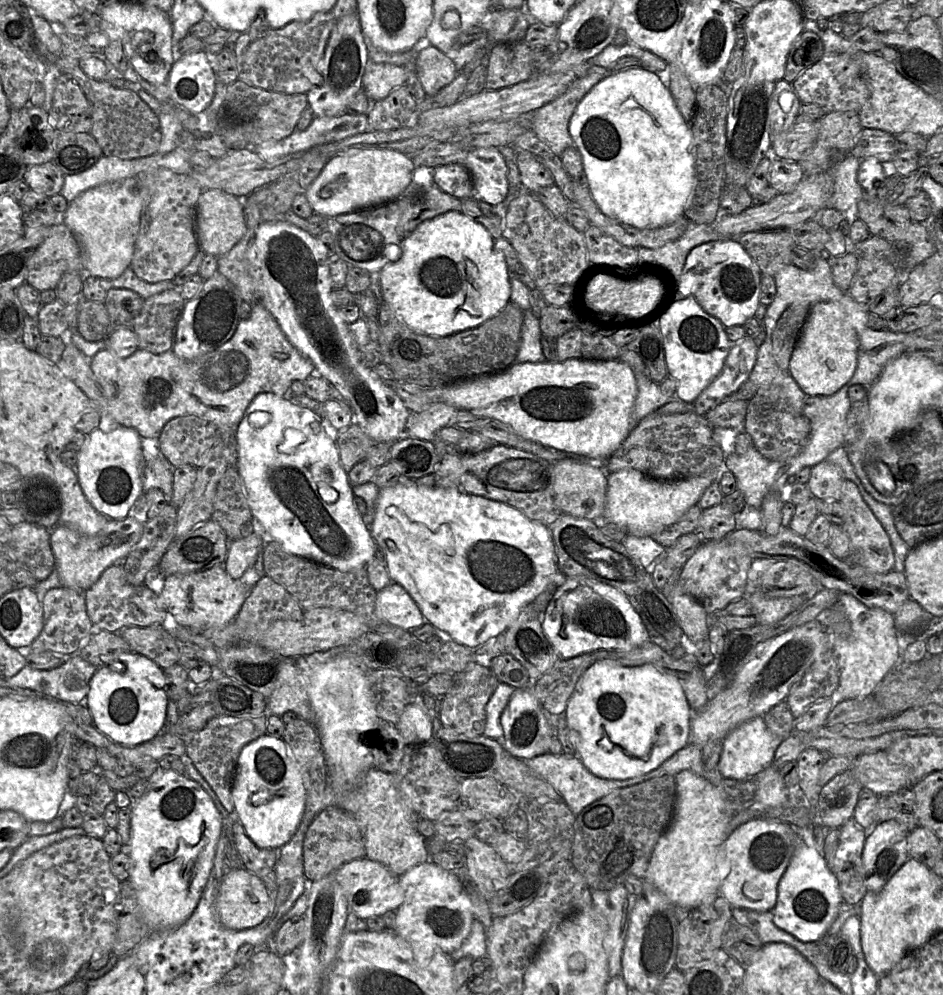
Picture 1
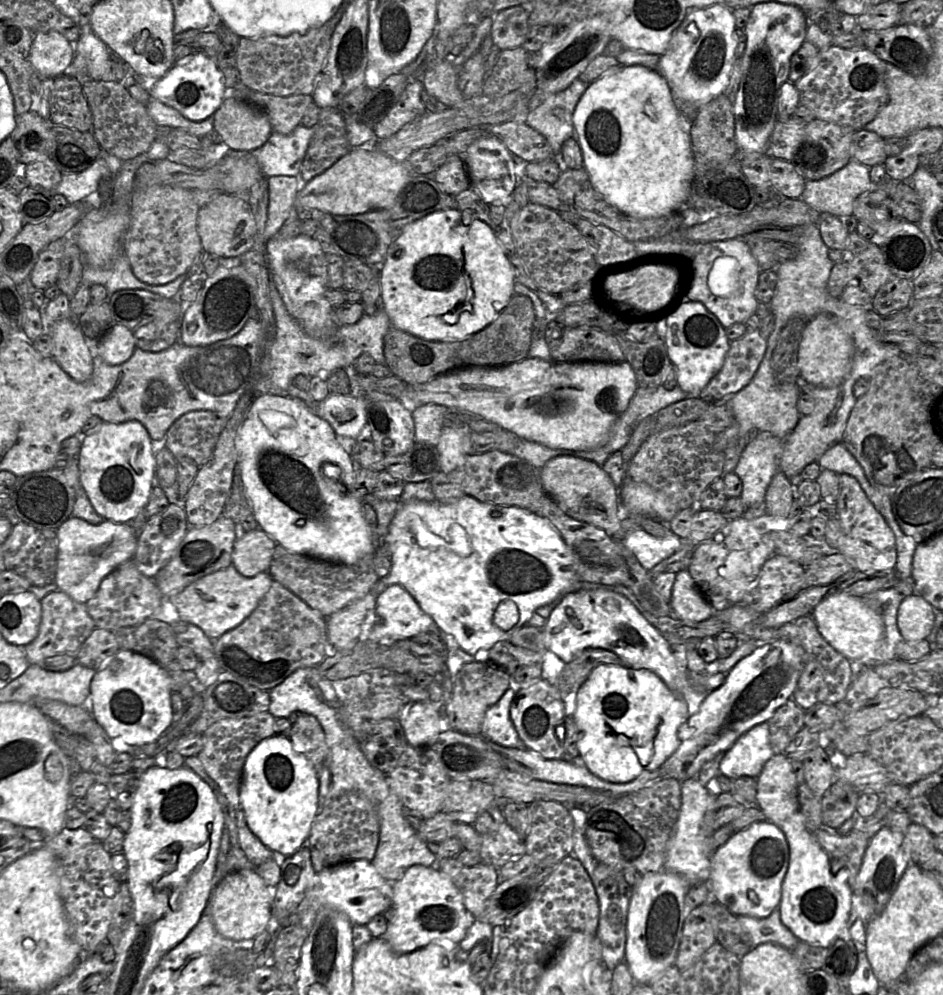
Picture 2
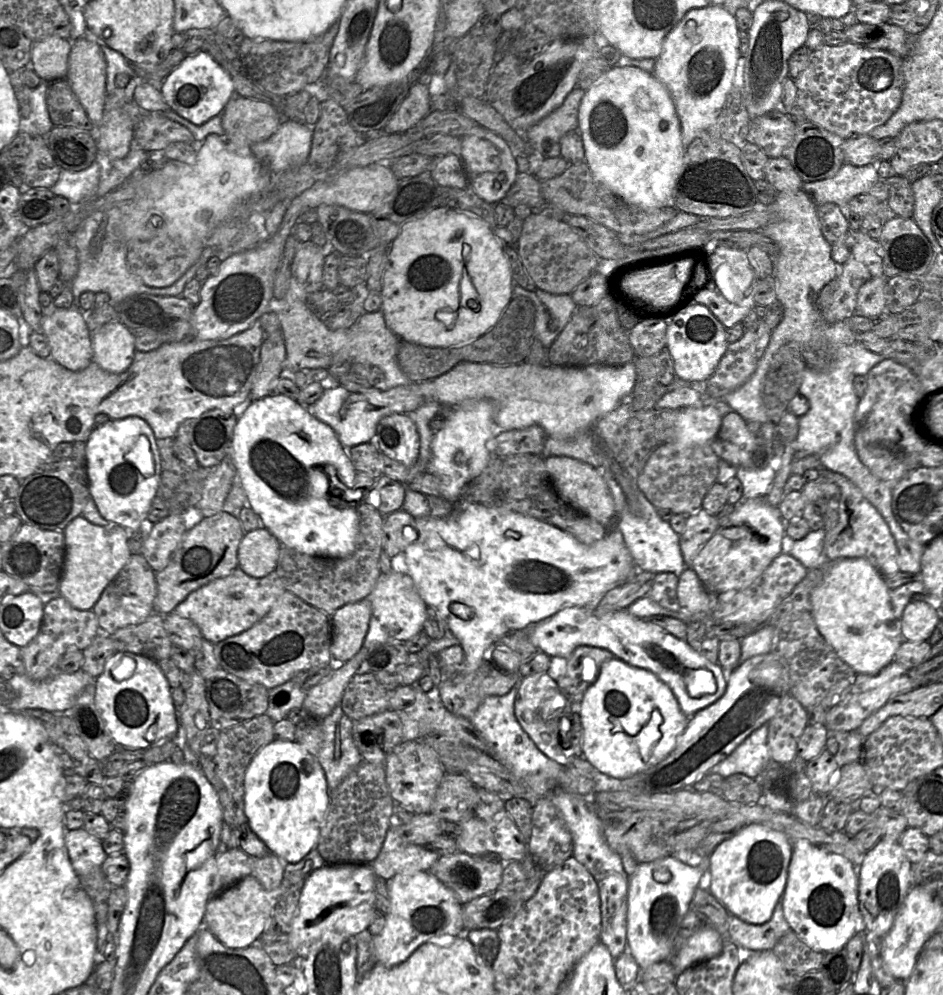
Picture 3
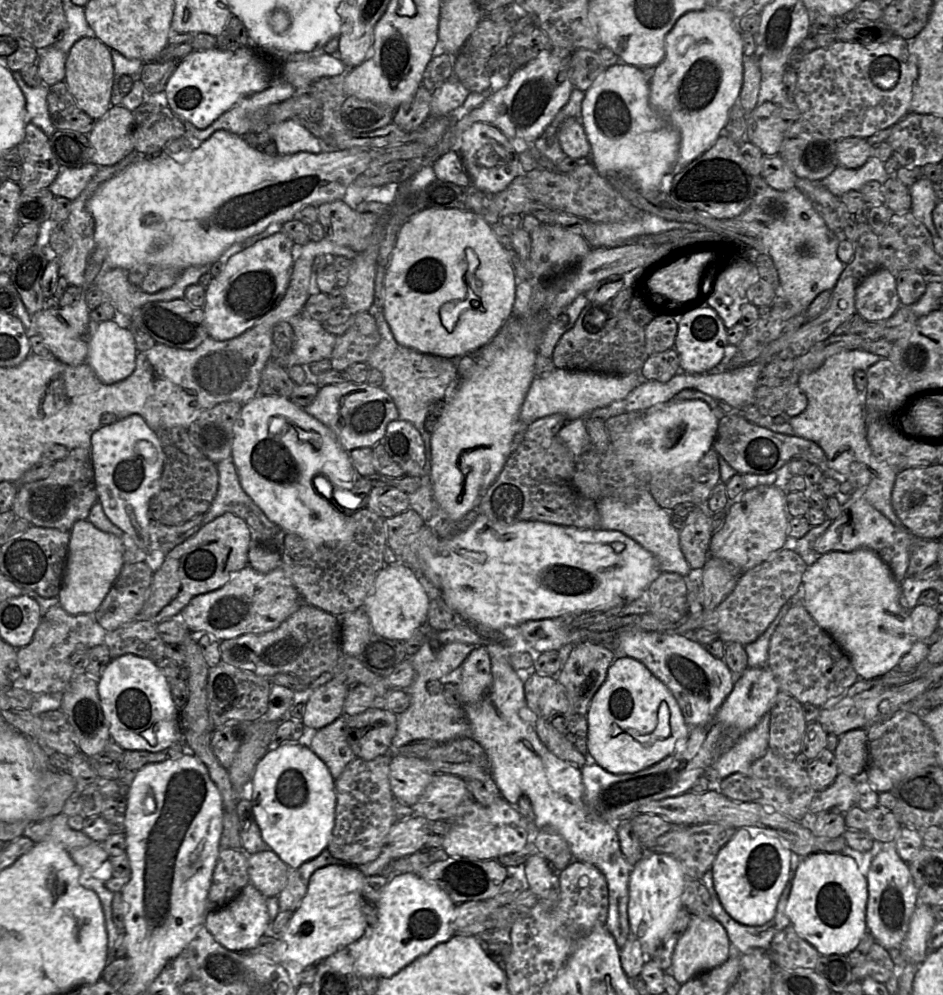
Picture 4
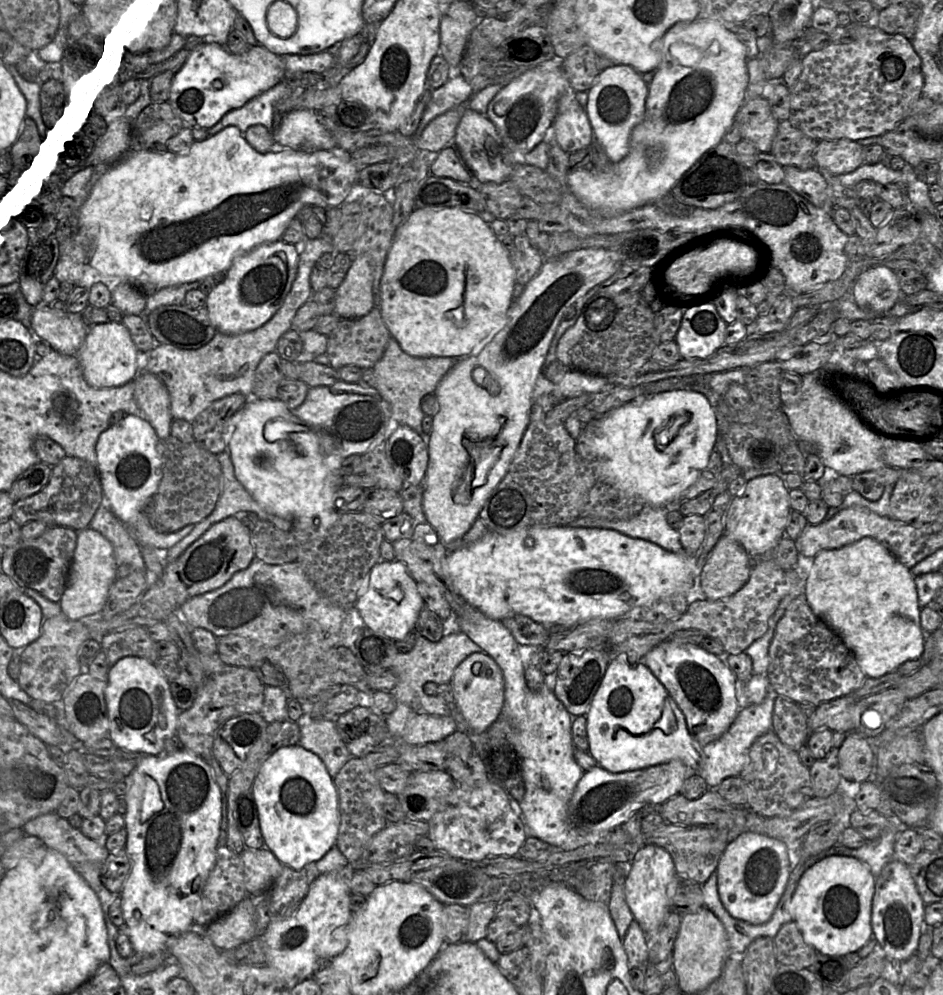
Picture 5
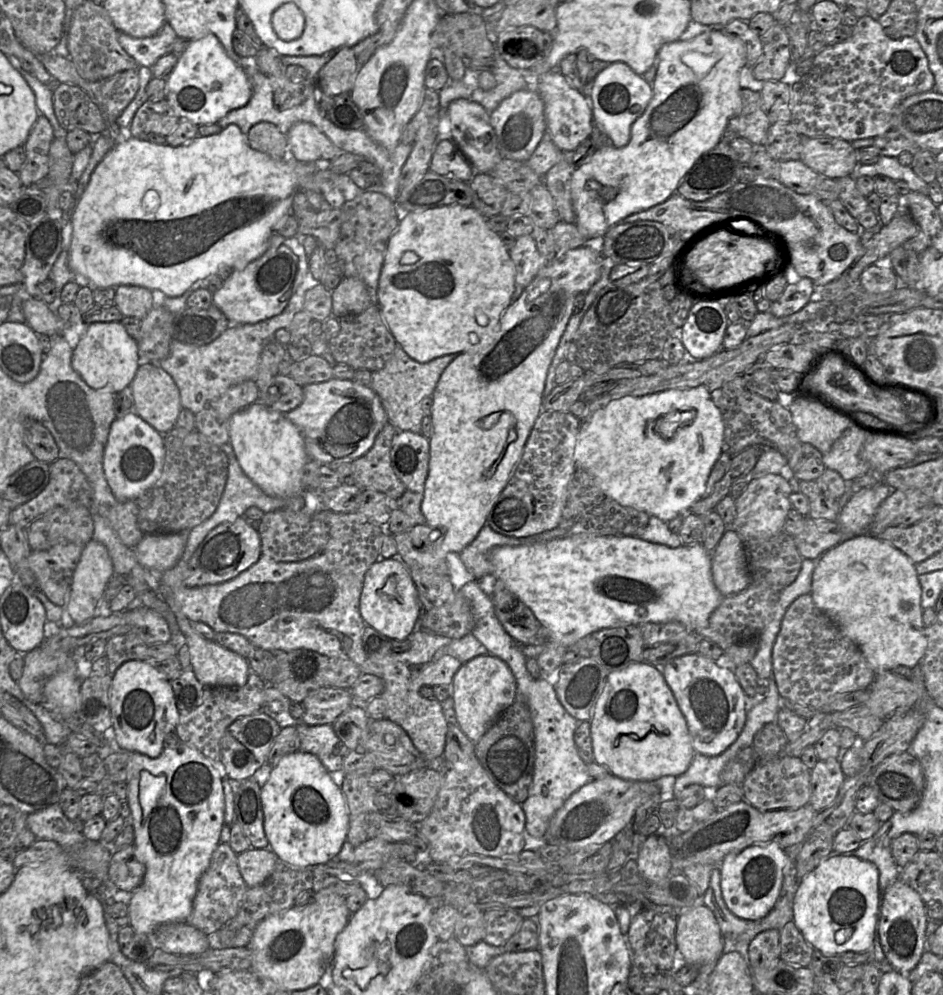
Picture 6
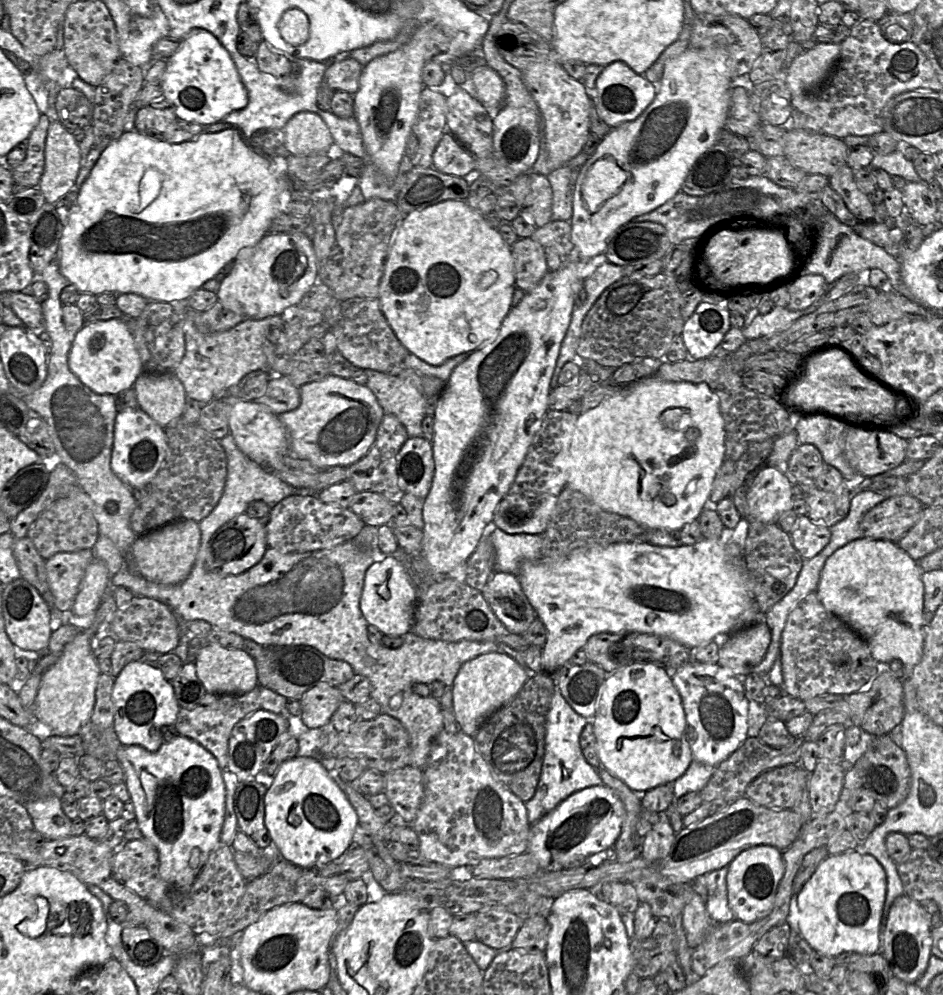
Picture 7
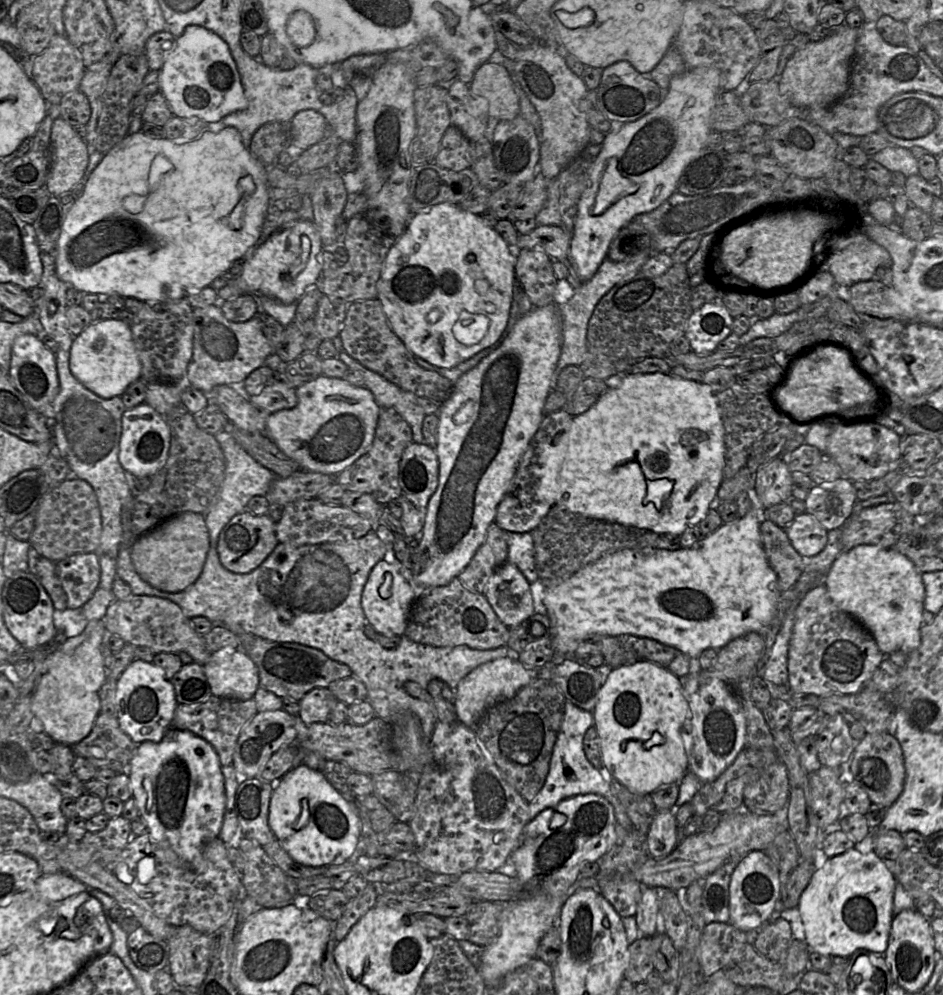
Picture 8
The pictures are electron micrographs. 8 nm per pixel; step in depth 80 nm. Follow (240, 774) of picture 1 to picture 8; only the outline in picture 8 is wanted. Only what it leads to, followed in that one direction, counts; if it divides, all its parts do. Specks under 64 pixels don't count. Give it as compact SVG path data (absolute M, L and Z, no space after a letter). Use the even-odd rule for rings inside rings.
M304 765L292 768L273 790L269 804L268 825L275 839L290 857L306 866L328 867L341 864L351 859L361 839L362 823L349 802L329 784L321 772Z

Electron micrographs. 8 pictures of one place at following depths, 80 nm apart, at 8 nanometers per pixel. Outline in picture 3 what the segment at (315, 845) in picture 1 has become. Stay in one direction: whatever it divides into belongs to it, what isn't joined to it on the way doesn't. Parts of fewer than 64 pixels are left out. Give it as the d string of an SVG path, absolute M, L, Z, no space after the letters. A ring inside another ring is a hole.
M363 761L330 792L327 816L315 849L327 865L371 864L382 848L393 813L394 801L386 783L385 766Z

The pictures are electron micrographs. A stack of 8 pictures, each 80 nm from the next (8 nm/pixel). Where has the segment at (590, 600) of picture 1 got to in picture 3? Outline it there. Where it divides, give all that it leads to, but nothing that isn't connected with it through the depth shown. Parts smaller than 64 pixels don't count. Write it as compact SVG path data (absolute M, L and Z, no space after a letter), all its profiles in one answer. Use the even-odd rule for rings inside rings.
M566 607L529 630L531 641L549 656L568 658L578 646L603 648L629 665L649 670L673 692L683 713L694 716L720 699L728 682L728 671L707 660L684 640L660 627L631 615L626 610L595 615L589 607Z

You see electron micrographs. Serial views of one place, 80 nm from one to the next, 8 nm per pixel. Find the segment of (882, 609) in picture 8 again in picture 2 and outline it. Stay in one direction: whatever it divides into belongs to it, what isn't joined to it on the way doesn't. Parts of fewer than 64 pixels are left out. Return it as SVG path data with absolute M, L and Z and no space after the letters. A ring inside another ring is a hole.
M843 591L832 592L817 604L811 616L821 636L845 658L856 664L872 661L872 653L878 648L884 636L884 624L881 615L862 598Z

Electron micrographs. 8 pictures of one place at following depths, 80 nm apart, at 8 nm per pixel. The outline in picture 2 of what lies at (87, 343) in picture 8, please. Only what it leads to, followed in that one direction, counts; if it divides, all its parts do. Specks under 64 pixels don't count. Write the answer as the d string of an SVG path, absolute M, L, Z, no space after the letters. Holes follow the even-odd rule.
M113 324L99 339L98 355L110 365L120 365L131 358L136 349L133 331Z

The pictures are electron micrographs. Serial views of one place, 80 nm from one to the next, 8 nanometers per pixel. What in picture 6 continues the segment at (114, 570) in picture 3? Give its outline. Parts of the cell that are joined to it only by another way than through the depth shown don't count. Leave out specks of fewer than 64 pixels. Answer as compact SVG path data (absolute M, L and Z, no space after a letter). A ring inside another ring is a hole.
M92 539L83 548L81 558L73 574L68 601L63 611L63 621L53 622L63 627L80 624L95 616L104 590L114 574L113 563L107 548L100 542Z

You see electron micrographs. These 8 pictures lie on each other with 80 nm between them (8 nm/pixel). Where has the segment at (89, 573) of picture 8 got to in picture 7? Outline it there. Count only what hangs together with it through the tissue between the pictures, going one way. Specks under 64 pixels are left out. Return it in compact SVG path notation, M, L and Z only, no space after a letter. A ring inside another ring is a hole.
M92 549L60 552L46 560L46 572L54 606L71 611L86 569L96 559Z

